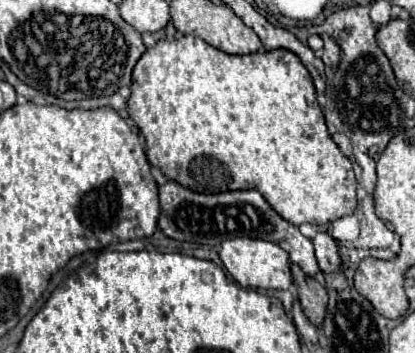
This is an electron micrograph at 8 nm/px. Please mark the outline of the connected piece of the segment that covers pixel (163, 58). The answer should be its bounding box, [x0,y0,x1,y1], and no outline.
[127,35,357,225]

